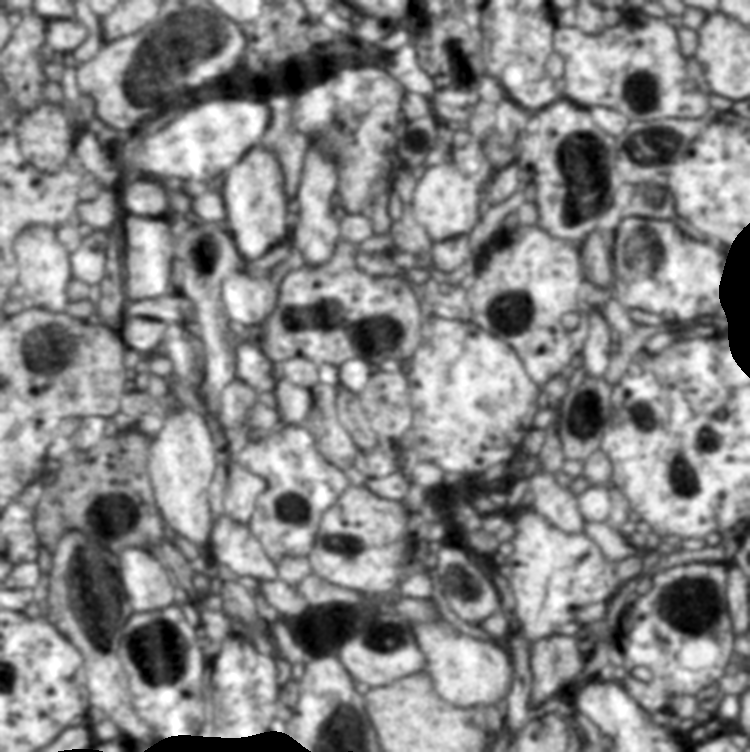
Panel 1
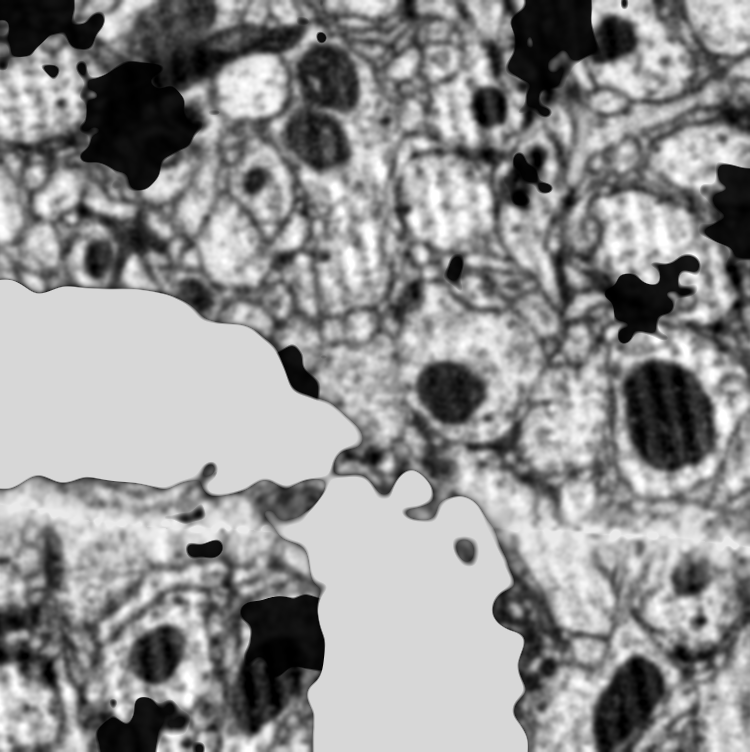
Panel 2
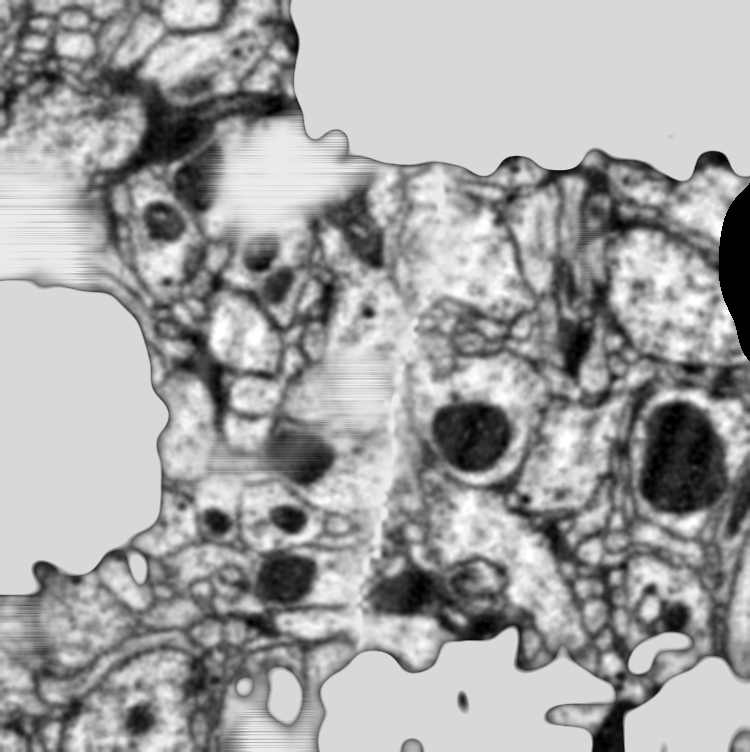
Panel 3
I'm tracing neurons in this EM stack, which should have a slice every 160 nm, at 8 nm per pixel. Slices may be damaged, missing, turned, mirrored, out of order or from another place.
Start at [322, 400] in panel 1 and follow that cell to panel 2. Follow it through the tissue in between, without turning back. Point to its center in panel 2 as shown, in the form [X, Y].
[300, 342]

